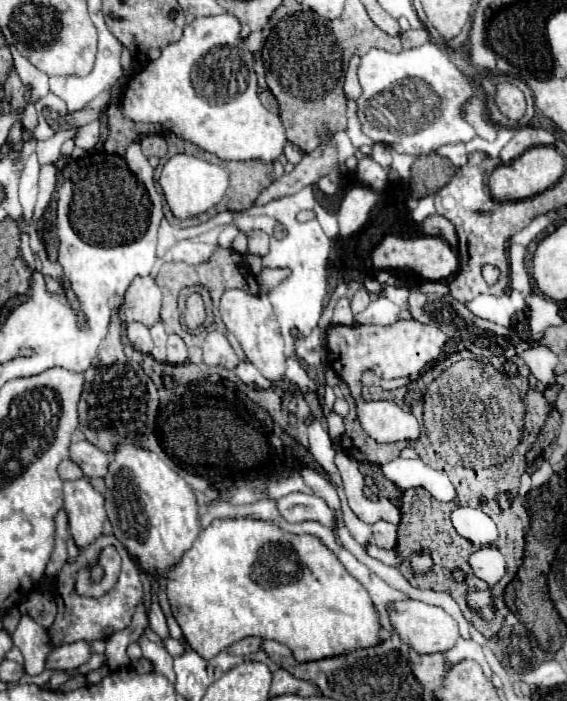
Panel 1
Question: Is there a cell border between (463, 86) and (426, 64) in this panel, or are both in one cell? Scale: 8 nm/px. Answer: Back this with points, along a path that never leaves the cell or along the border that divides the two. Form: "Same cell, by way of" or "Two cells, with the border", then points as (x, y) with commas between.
Same cell, by way of (449, 83)

